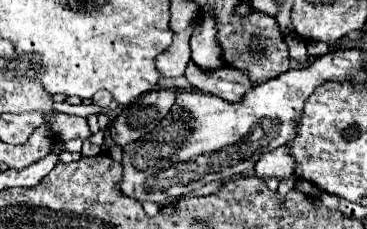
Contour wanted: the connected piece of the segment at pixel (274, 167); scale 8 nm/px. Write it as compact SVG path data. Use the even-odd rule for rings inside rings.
M280 146L272 152L262 154L262 158L256 164L256 176L260 178L268 178L268 176L276 176L278 180L286 180L292 172L294 172L294 158L288 156L290 152L286 150L286 146Z

